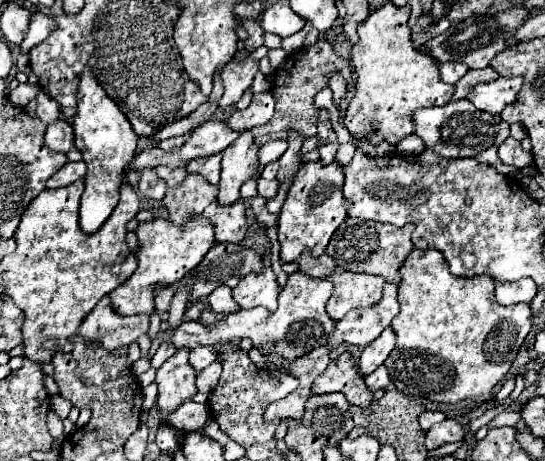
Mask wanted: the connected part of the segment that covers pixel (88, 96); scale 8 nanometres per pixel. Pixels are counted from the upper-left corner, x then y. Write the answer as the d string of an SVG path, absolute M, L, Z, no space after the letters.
M90 66L84 68L78 84L78 106L72 118L74 142L82 152L82 160L88 166L86 188L80 200L80 228L84 232L96 232L118 204L118 186L122 184L124 166L132 160L136 152L138 136L134 134L128 118L120 112L114 100L108 98L104 88L98 84Z

